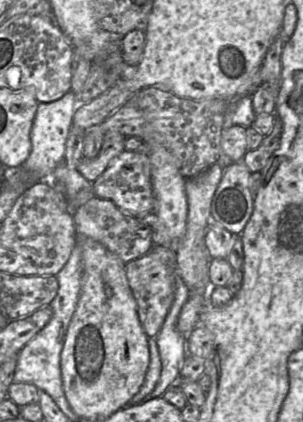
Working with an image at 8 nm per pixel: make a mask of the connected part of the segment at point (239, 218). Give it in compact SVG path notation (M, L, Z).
M243 158L223 168L211 202L212 221L234 235L240 235L253 212L249 188L250 170Z

